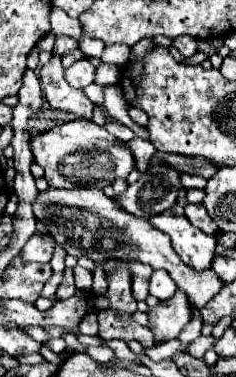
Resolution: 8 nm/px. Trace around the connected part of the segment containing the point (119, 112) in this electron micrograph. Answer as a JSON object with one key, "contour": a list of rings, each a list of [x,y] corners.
{"contour":[[[106,86],[104,88],[104,98],[106,98],[106,108],[108,108],[108,112],[110,112],[110,116],[114,118],[114,120],[118,120],[120,124],[124,124],[124,126],[128,126],[137,137],[142,139],[149,139],[149,134],[146,128],[139,126],[136,124],[130,116],[128,116],[128,104],[126,104],[126,100],[124,100],[124,96],[122,96],[122,90],[118,88],[118,86]]]}

